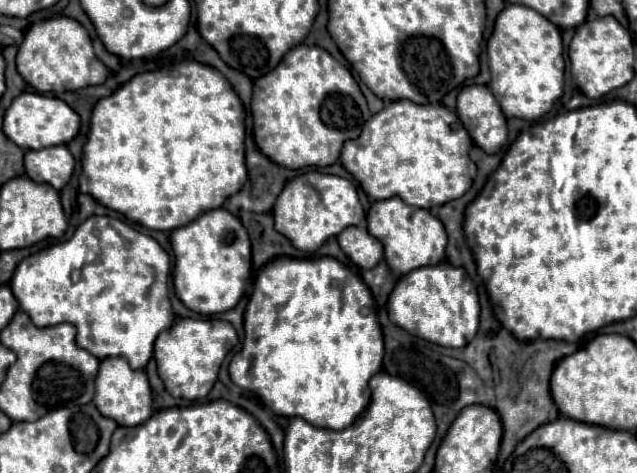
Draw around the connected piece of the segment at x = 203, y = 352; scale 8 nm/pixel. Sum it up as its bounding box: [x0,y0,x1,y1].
[154,319,238,399]

